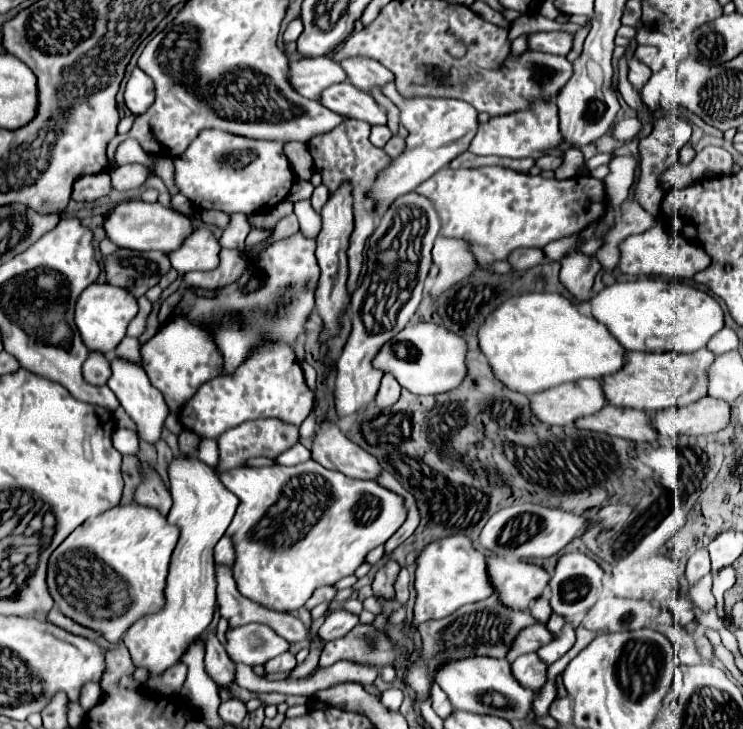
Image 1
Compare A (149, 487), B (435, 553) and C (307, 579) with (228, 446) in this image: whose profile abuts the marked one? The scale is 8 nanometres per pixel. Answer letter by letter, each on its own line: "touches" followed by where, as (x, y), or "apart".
A: apart
B: apart
C: touches (231, 468)

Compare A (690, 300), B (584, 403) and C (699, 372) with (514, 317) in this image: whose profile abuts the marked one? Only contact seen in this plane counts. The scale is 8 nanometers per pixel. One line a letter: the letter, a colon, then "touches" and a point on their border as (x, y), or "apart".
A: touches (609, 332)
B: touches (567, 382)
C: touches (618, 370)

